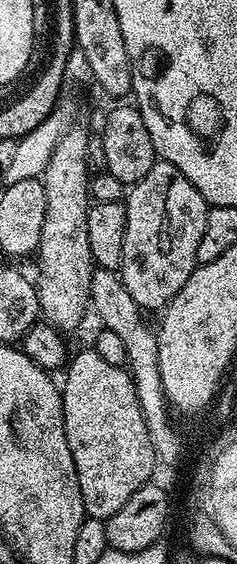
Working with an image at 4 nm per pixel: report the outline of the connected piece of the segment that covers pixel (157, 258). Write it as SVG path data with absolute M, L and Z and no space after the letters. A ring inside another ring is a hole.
M156 159L155 165L126 193L127 221L125 222L125 246L121 254L121 266L118 273L123 280L125 290L137 302L141 310L156 308L162 310L189 282L189 274L197 267L197 246L201 242L201 234L205 234L205 218L207 217L208 202L204 196L173 166L168 160Z

